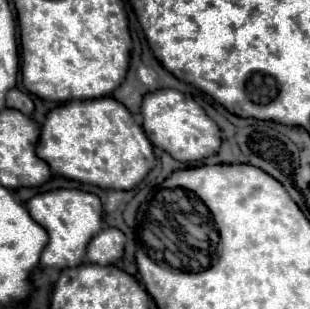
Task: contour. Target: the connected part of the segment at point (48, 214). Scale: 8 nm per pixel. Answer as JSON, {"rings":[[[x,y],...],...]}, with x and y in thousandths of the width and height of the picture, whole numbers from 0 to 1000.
{"rings":[[[190,608],[165,615],[145,628],[119,628],[87,654],[87,680],[113,718],[126,718],[152,757],[158,757],[158,790],[139,809],[139,828],[126,841],[132,867],[229,867],[255,861],[274,841],[274,809],[287,777],[326,744],[326,654],[306,628],[268,621],[268,615],[223,615],[223,608]]]}

